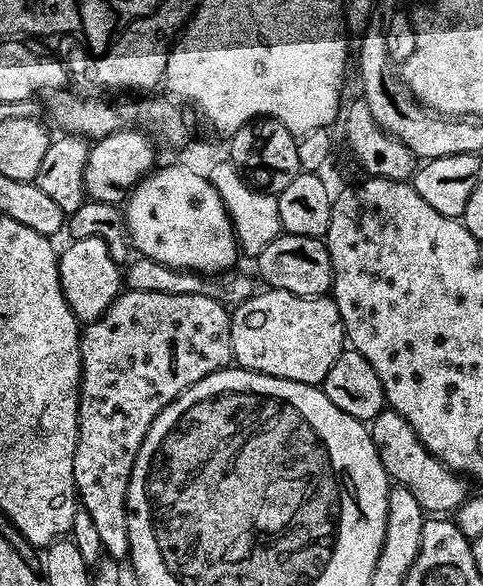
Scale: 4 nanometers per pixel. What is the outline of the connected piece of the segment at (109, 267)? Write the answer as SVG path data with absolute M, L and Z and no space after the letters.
M73 239L70 245L60 250L57 266L59 283L67 307L76 315L78 322L88 323L99 319L111 307L111 303L123 291L123 269L115 259L103 239Z

